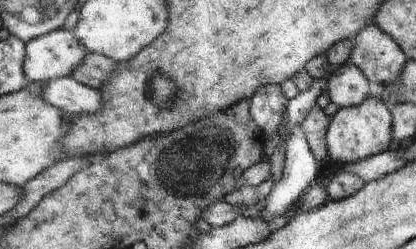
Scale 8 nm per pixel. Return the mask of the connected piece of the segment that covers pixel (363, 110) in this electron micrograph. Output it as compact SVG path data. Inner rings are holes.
M367 97L359 106L341 107L337 114L332 116L329 130L326 134L326 144L329 154L338 164L349 166L369 156L389 151L391 144L391 110L381 100Z

